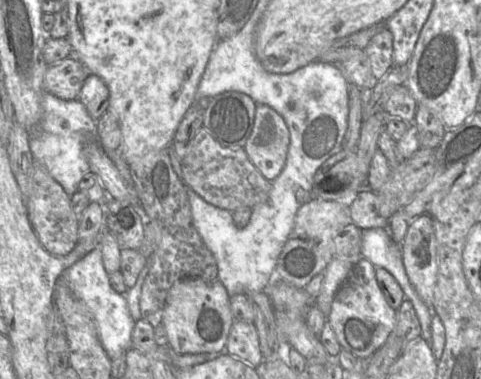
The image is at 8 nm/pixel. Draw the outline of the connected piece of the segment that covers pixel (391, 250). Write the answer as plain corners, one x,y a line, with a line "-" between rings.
387,228
362,230
361,256
368,259
374,267
386,269
397,280
405,298
413,304
422,338
430,345
432,309
424,303
411,284
403,264
401,247
393,241

